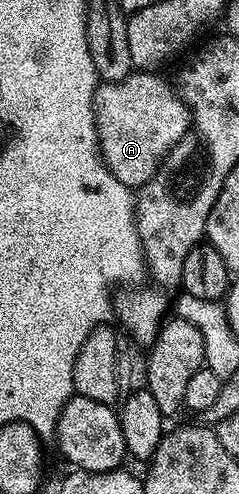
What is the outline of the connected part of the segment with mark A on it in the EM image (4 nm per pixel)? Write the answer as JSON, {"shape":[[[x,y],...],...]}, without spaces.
{"shape":[[[133,72],[120,82],[97,85],[94,108],[96,109],[96,131],[100,137],[100,153],[114,176],[129,188],[146,185],[164,163],[164,157],[176,147],[178,140],[188,130],[190,115],[188,105],[180,98],[171,81],[156,72]]]}

